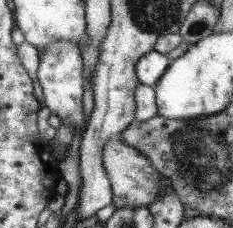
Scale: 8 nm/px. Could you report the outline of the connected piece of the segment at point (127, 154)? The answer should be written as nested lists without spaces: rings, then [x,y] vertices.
[[[119,135],[108,140],[104,145],[103,165],[106,167],[108,178],[111,181],[111,189],[115,194],[113,204],[116,208],[122,206],[148,207],[150,202],[154,202],[162,194],[162,185],[159,183],[162,175],[156,171],[150,160],[136,150],[136,148],[122,142]]]

